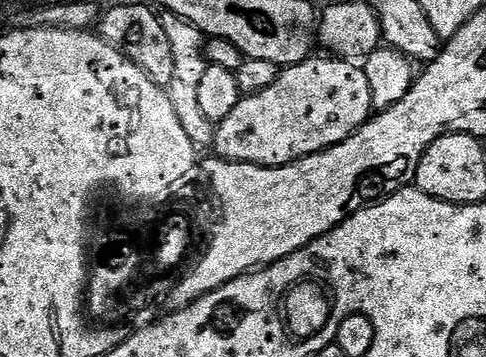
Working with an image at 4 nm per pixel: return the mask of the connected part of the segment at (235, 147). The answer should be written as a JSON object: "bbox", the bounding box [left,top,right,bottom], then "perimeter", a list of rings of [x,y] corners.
{"bbox":[214,55,373,169],"perimeter":[[[312,55],[301,63],[286,66],[273,87],[265,87],[265,91],[257,95],[240,96],[233,112],[215,127],[214,156],[272,169],[320,153],[322,149],[333,147],[358,131],[373,113],[369,79],[365,79],[362,64],[334,55],[322,56]]]}

